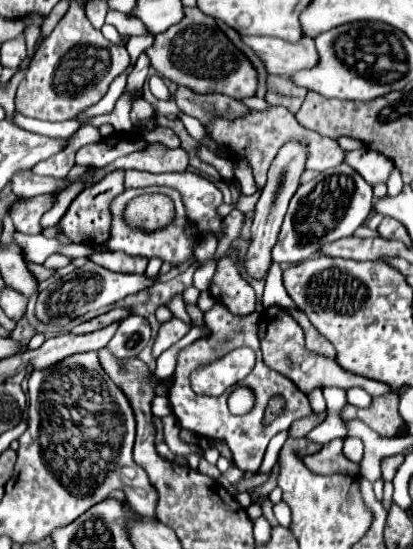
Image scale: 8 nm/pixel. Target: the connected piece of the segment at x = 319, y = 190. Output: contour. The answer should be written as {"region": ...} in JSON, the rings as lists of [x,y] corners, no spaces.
{"region":[[[347,163],[317,173],[313,179],[303,181],[293,195],[287,215],[283,219],[277,243],[271,249],[275,263],[301,263],[319,253],[327,243],[351,237],[357,227],[365,223],[373,209],[373,187]]]}

